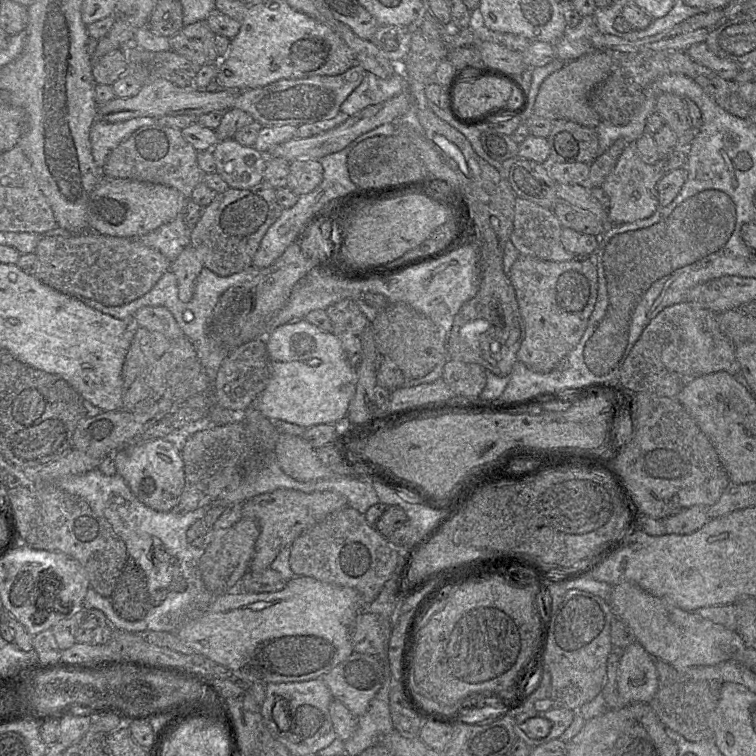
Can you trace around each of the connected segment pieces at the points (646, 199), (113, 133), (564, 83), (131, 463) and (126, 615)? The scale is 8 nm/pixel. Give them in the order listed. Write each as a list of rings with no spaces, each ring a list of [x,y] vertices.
[[[635,143],[627,144],[600,187],[609,197],[608,225],[633,223],[653,215],[659,208],[656,185],[663,175],[655,169],[654,165],[646,164],[641,160]]]
[[[137,117],[118,123],[97,120],[90,128],[92,156],[96,165],[103,170],[111,151],[126,140],[137,129],[151,126],[157,118]]]
[[[593,49],[550,74],[539,87],[532,115],[551,121],[570,120],[589,128],[596,128],[601,122],[601,118],[590,106],[588,96],[610,75],[615,66],[616,55],[604,50]]]
[[[159,438],[113,452],[117,474],[127,483],[135,497],[150,509],[170,512],[177,504],[185,485],[184,462],[175,443]]]
[[[128,557],[109,598],[117,615],[128,621],[143,619],[151,609],[146,574],[133,558]]]

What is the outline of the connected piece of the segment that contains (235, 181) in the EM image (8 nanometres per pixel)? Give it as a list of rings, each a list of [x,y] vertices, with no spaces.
[[[234,139],[219,141],[212,149],[216,173],[233,189],[250,189],[264,181],[266,155]]]

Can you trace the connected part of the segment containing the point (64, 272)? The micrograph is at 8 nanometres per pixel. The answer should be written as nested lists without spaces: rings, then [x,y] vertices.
[[[88,230],[70,236],[45,237],[34,252],[38,257],[36,277],[44,284],[67,295],[81,295],[105,306],[121,306],[141,298],[170,269],[171,262],[158,250],[146,246],[140,238],[102,235]]]

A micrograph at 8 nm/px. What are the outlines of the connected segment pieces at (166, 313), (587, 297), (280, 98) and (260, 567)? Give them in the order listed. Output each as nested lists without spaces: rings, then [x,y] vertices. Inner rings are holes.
[[[146,306],[138,309],[133,320],[137,327],[158,332],[170,340],[184,335],[172,313],[163,306]]]
[[[520,254],[508,278],[515,290],[525,329],[517,360],[536,373],[548,373],[578,344],[585,332],[597,299],[595,263],[592,257],[552,262]]]
[[[356,62],[347,71],[335,76],[281,79],[263,87],[240,91],[232,108],[247,112],[262,127],[313,124],[334,117],[340,111],[341,104],[361,83],[365,73]]]
[[[277,489],[244,502],[242,518],[255,520],[260,528],[248,571],[260,573],[266,570],[280,551],[290,547],[293,541],[303,532],[325,519],[331,513],[345,507],[347,507],[347,499],[339,493],[331,491],[304,493],[291,489]]]

